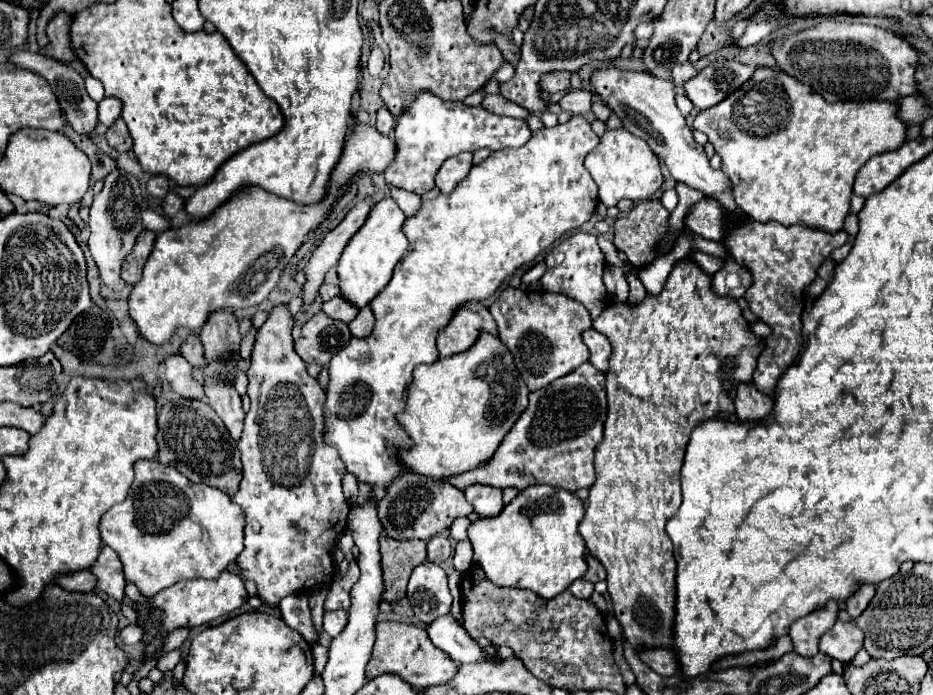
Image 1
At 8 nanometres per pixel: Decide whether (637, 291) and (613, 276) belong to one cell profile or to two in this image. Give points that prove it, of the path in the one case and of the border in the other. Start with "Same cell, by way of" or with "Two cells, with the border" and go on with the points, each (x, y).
Two cells, with the border (625, 270), (625, 275), (629, 284), (628, 301)

